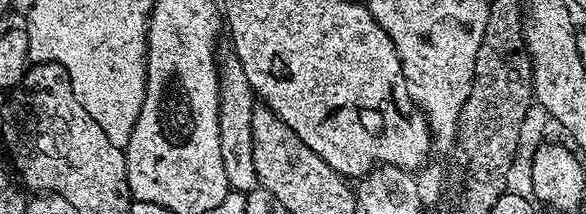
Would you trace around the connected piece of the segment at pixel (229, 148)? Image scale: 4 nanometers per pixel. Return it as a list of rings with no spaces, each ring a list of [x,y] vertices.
[[[231,52],[221,53],[218,58],[220,76],[220,103],[218,104],[218,148],[222,148],[222,166],[226,171],[229,189],[235,193],[248,193],[259,187],[254,167],[254,128],[250,128],[250,120],[254,120],[254,99],[250,80],[246,80],[246,72]]]

